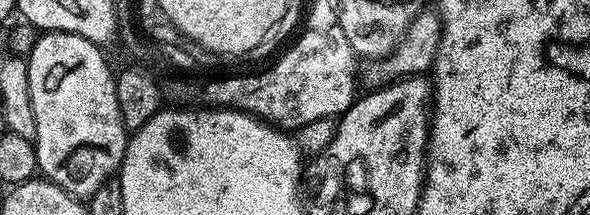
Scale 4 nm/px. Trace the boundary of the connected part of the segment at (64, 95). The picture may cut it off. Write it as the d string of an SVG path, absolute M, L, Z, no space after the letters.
M44 32L37 35L34 46L26 54L28 61L28 81L30 82L30 102L34 110L34 122L36 123L36 167L53 184L57 184L62 190L66 190L77 198L90 198L106 181L113 179L119 173L121 164L124 163L124 152L128 148L129 133L122 122L122 114L118 106L118 94L116 93L116 76L108 69L104 56L97 45L92 44L86 38L69 32Z

